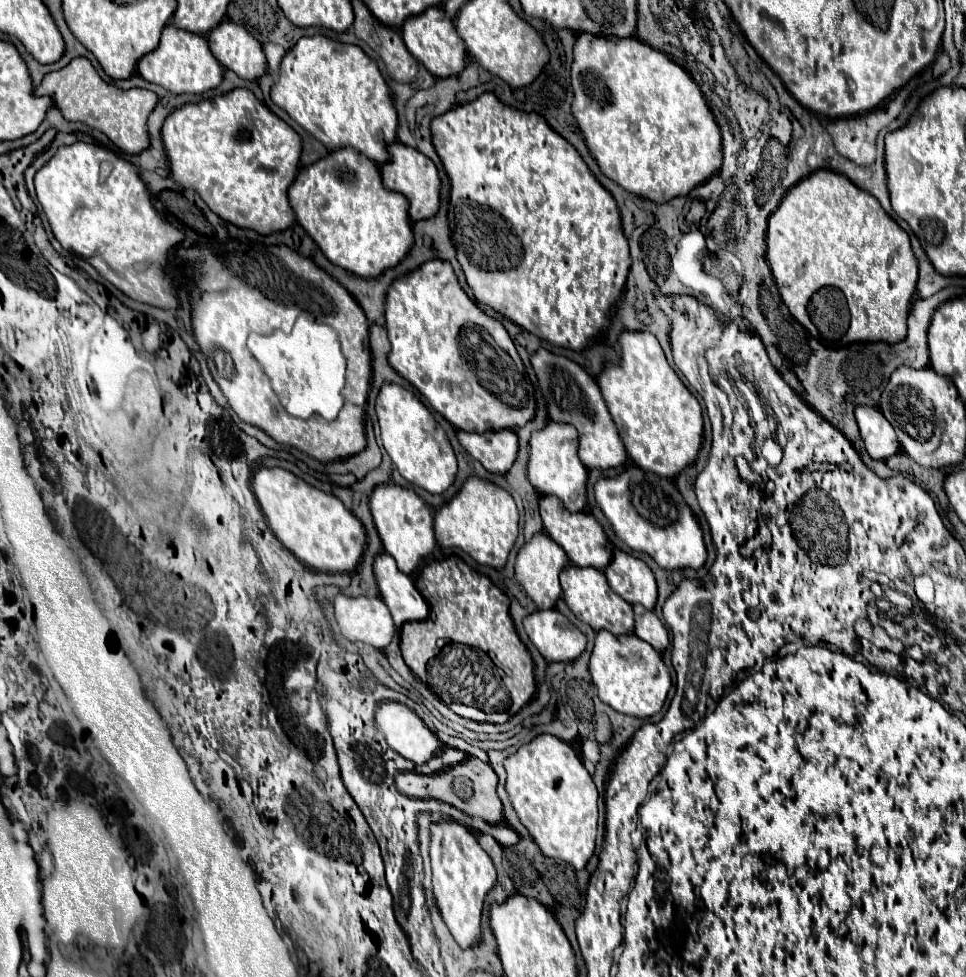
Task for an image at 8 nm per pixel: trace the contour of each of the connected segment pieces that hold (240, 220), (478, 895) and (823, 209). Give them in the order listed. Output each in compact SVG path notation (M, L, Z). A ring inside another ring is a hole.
M233 89L215 99L187 103L175 109L163 123L161 139L175 183L199 193L207 207L221 219L243 229L253 229L261 235L283 231L293 223L295 215L287 199L287 189L297 173L301 139L283 119L269 111L249 89Z
M439 821L431 825L431 869L433 895L447 929L463 949L473 947L479 943L481 935L481 909L485 895L497 881L489 855L479 847L467 827L457 821Z
M819 169L807 175L805 179L801 179L799 183L795 183L785 193L775 213L769 217L765 245L767 245L765 249L767 263L771 267L771 273L775 277L775 285L779 289L783 303L787 305L789 313L805 329L807 329L807 311L809 311L811 323L815 325L819 333L819 341L825 347L847 345L847 343L827 343L827 341L841 341L845 333L847 333L847 339L851 339L851 343L853 341L897 343L905 339L907 315L909 315L909 307L911 307L911 299L913 299L915 283L917 283L917 267L911 265L913 251L911 251L909 235L883 211L883 207L877 203L873 195L863 193L845 175ZM901 247L909 247L909 267L905 263L907 259L901 257L899 253ZM893 265L897 267L895 273L891 269ZM849 319L851 319L851 331L847 331Z

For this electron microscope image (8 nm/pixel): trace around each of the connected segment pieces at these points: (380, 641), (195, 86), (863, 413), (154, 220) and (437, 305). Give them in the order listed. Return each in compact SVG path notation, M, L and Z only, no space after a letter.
M335 597L335 621L347 641L363 641L377 649L387 647L395 633L387 605L379 597Z
M173 23L165 25L159 47L141 57L141 61L137 63L137 71L149 83L157 83L175 95L205 93L209 89L215 89L223 79L223 67L209 51L207 39L203 35L177 29Z
M855 407L855 419L865 449L873 459L887 459L899 451L895 429L877 407Z
M81 141L73 145L63 145L35 173L35 191L51 229L63 247L69 247L73 253L87 259L107 281L111 281L117 289L121 289L135 301L161 309L175 309L179 305L177 295L171 287L171 279L165 273L165 259L167 251L183 241L183 233L163 221L153 209L147 187L141 181L139 171L131 163L123 161L121 157L99 145L89 145Z
M441 259L425 261L415 271L395 279L385 299L385 321L391 341L389 363L407 379L453 427L471 433L523 427L535 415L535 395L525 379L525 367L507 329L485 315L461 289L451 263Z

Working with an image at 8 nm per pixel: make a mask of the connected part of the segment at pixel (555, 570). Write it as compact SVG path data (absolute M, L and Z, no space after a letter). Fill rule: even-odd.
M545 533L533 535L529 543L525 543L519 549L517 561L515 561L515 581L527 591L527 595L533 599L533 603L539 609L553 609L555 601L561 597L561 585L559 585L559 573L569 563L565 551L553 543L551 537Z

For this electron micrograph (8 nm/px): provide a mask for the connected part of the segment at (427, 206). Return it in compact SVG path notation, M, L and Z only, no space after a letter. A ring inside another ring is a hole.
M399 141L391 143L387 147L387 153L389 153L389 161L381 165L383 185L387 189L403 193L407 197L411 221L421 221L421 219L433 217L437 213L437 209L439 209L439 185L441 185L435 163L429 157L425 157L423 153L419 153L417 149L407 147L407 145L399 143Z

